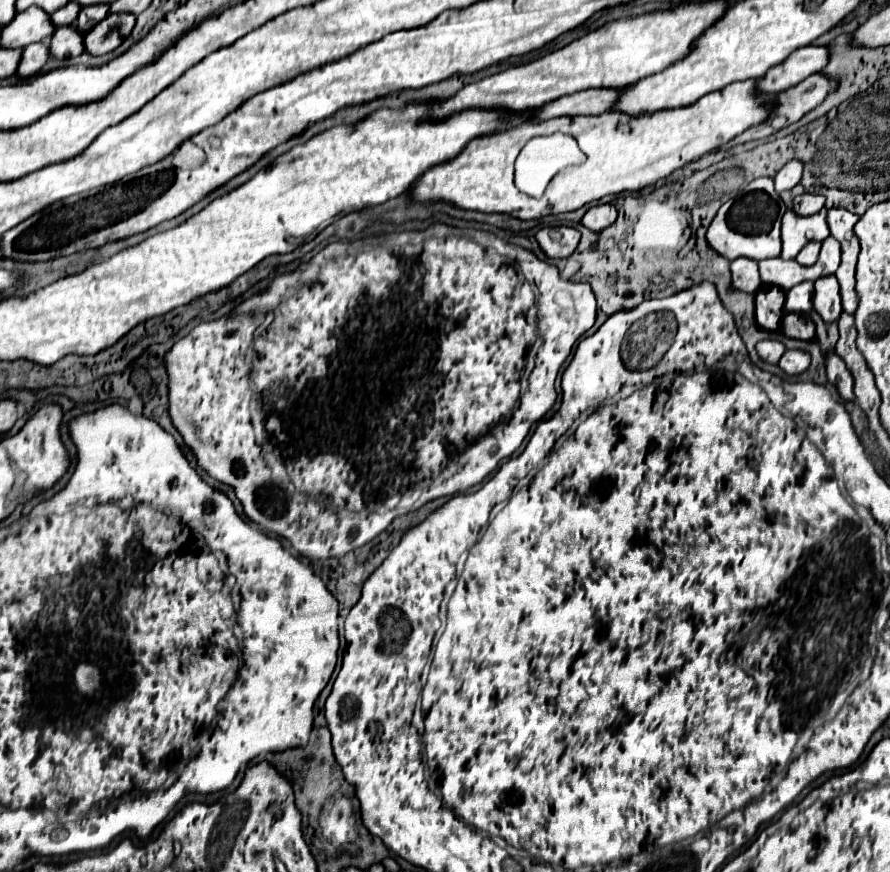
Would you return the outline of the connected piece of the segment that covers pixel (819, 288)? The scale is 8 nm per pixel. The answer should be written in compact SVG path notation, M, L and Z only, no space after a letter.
M824 276L816 284L814 294L814 310L820 314L820 318L830 324L838 320L838 314L842 314L842 302L840 302L840 286L836 276Z

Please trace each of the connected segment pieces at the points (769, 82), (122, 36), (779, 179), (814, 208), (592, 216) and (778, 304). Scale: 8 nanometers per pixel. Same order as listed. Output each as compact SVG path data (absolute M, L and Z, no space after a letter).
M806 46L798 48L786 62L772 66L758 82L756 82L756 92L760 96L770 96L778 94L786 88L796 86L810 74L820 72L826 66L828 60L828 48L826 46Z
M110 14L94 30L90 30L84 38L86 50L92 56L104 56L112 50L116 50L132 32L136 24L134 14Z
M792 160L788 162L776 176L774 176L774 190L780 194L784 190L792 190L800 178L802 178L802 168L804 164L800 160Z
M800 194L792 202L792 210L798 216L818 214L822 208L824 208L824 196L818 196L818 194Z
M602 204L602 206L590 208L580 222L582 222L582 226L586 226L590 230L600 232L600 230L608 228L610 224L614 224L614 220L616 220L616 208L614 208L614 204Z
M762 288L756 296L756 320L764 330L780 330L784 314L784 292L780 288Z

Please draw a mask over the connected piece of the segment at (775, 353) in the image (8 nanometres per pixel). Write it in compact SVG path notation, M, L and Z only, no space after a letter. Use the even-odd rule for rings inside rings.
M762 340L758 346L756 346L756 352L758 356L764 360L764 362L770 362L770 364L778 364L778 360L782 358L784 354L784 344L778 342L778 340Z

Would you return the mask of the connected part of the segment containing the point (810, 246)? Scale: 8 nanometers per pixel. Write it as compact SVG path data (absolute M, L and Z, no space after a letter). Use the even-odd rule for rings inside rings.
M808 242L802 248L802 254L796 256L796 262L802 266L812 266L818 260L818 254L820 254L820 242Z

